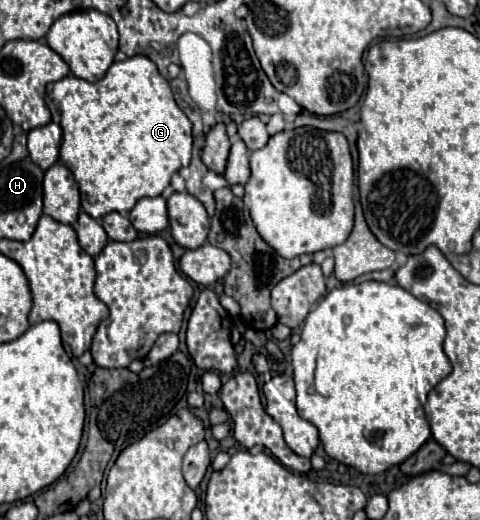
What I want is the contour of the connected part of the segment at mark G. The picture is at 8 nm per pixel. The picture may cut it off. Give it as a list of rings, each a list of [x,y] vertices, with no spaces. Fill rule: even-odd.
[[[146,55],[112,63],[108,73],[94,83],[74,75],[50,83],[46,87],[46,105],[52,115],[58,115],[62,127],[60,163],[72,171],[78,181],[82,209],[94,219],[112,211],[128,215],[138,199],[158,197],[170,185],[172,175],[190,164],[192,123],[176,105],[168,81]]]

